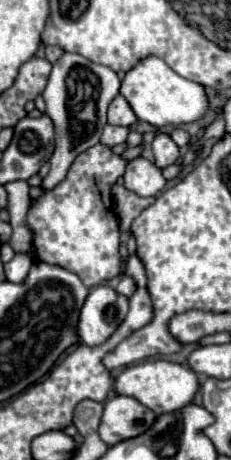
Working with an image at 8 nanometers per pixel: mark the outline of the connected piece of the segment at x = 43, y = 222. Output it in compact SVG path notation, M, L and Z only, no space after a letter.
M96 144L96 146L88 148L86 152L82 152L80 156L76 156L76 160L72 162L72 168L68 170L68 176L54 190L50 190L42 198L38 198L38 202L28 212L28 226L32 230L32 242L34 242L38 260L48 262L48 264L58 264L58 266L78 274L80 280L88 288L104 284L104 282L120 276L120 272L122 272L122 262L120 262L120 254L118 254L120 230L118 230L118 218L114 214L114 208L110 208L112 206L110 190L116 184L116 180L120 176L124 176L128 162L130 160L114 154L112 148L108 148L106 144Z

